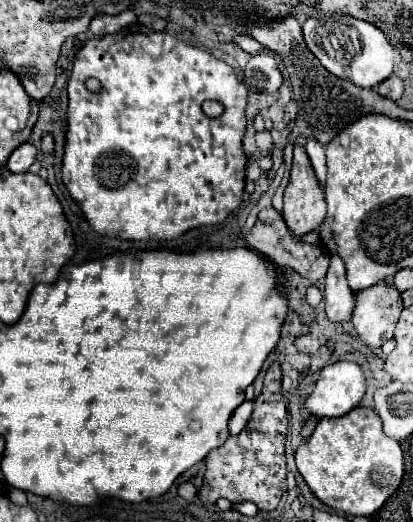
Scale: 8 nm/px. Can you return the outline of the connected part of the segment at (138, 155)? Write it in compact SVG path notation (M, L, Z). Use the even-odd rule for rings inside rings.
M129 26L115 34L107 34L103 38L89 38L85 40L73 60L71 76L67 82L67 134L65 134L65 154L63 154L63 182L71 194L71 198L81 206L87 222L99 234L119 240L171 240L177 238L193 228L199 226L215 226L221 224L241 202L243 202L243 188L245 188L245 166L247 156L243 152L243 134L247 126L245 118L245 104L247 104L247 88L237 80L237 74L229 64L217 60L213 54L189 46L167 32L155 32L145 26ZM87 78L97 78L103 84L99 94L93 94L85 88ZM205 100L217 100L223 104L223 114L217 118L209 118L203 114L201 104Z

